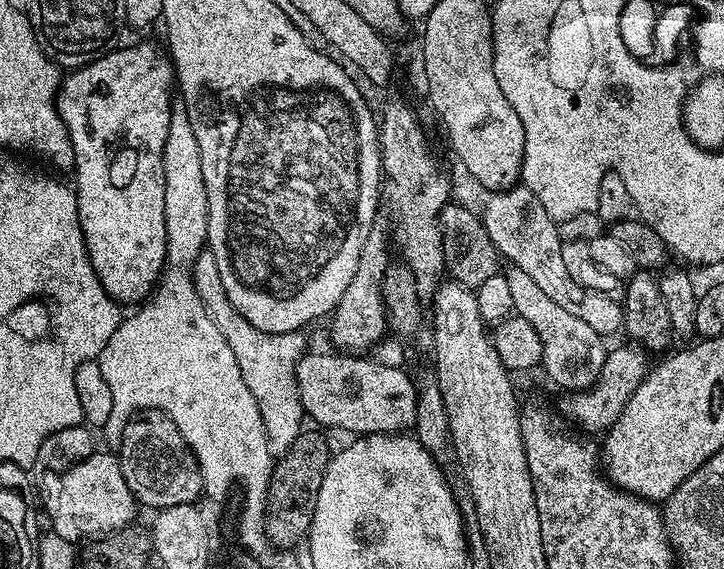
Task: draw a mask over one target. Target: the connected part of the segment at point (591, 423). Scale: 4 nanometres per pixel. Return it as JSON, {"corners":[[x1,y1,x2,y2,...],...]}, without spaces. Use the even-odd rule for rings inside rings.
{"corners":[[624,342,621,348,616,348,607,353,604,357,604,365,598,374,598,378,591,386,583,390,572,390,560,400,559,415,569,420,572,424,577,424,581,428,579,431,607,433,614,422,618,422,618,414,626,410,626,402,638,390,638,386,646,379,650,371,649,353,643,348,631,343]]}

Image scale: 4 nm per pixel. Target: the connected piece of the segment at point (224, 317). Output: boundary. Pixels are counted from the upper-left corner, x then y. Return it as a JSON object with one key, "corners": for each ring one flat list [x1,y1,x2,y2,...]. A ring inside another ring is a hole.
{"corners":[[211,250,201,252,194,265,194,275,198,294,214,318,218,330,222,330,230,350,234,350,234,358,238,358,238,370,242,370,242,378,246,378,246,386,250,386,250,394,254,394,258,402,258,414,262,414,262,422,266,426,268,449,273,457,279,458,299,438,306,424,296,381,296,364,306,354,305,333,270,334,258,330,258,326,252,326,224,293,222,274,218,274,218,262]]}

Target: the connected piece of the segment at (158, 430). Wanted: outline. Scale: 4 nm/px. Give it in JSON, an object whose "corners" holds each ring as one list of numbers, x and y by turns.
{"corners":[[145,408,137,412,125,426,124,433,118,441,118,447,120,447,120,452,118,451,120,469,126,478,127,485,143,507,145,504,146,507,152,508,151,510,159,510,170,506,196,504,199,496,205,495,202,470,200,463,196,461,196,456,192,453,192,447,186,442,176,423,169,416,165,416,162,410]]}

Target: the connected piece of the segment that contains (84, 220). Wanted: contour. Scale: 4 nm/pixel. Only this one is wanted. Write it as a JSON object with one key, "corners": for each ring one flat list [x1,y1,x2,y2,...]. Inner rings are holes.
{"corners":[[132,44,129,48,117,47,115,50,109,50,93,59,91,64,83,65,75,70,69,71,67,75,63,77,59,93,56,98,56,108,60,112,62,122,68,127,68,137,72,143,72,149,74,150,74,156,76,162,74,165,74,173,76,172,76,184,74,183,74,191,76,193,76,205,78,206,78,222,82,226,82,234,84,235,84,241,86,242,86,250,88,251,88,257,90,262,94,266,94,270,98,274,98,278,102,282,102,286,106,290,106,294,111,300,116,301,121,306,139,306,149,299,155,293,156,286,160,282,160,277,166,267,166,261,168,258,168,235,166,234,166,174,164,173,164,151,168,146,168,131,172,126,174,108,172,108,172,92,174,96,174,85,177,83,176,69,172,65,172,57,168,55,167,51,163,47,160,48,156,44]]}

